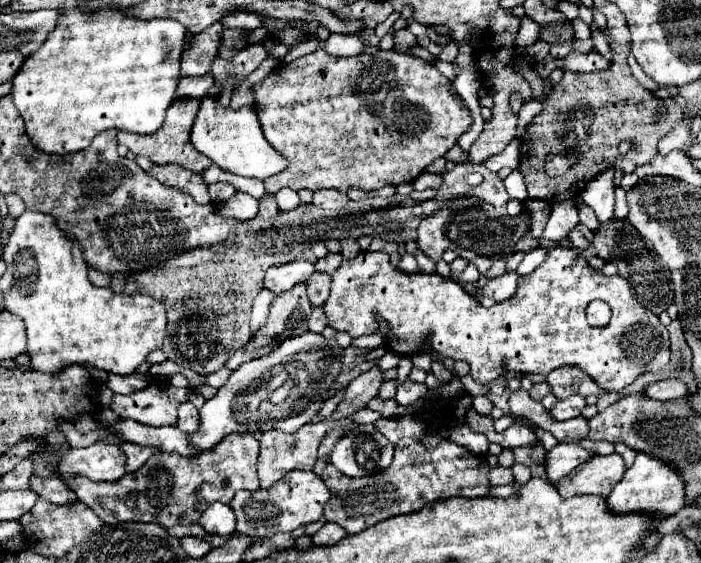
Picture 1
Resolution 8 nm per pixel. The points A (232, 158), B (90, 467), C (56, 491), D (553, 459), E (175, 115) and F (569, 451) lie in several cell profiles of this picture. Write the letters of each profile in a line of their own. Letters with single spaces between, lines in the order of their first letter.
A
B
C
D F
E

